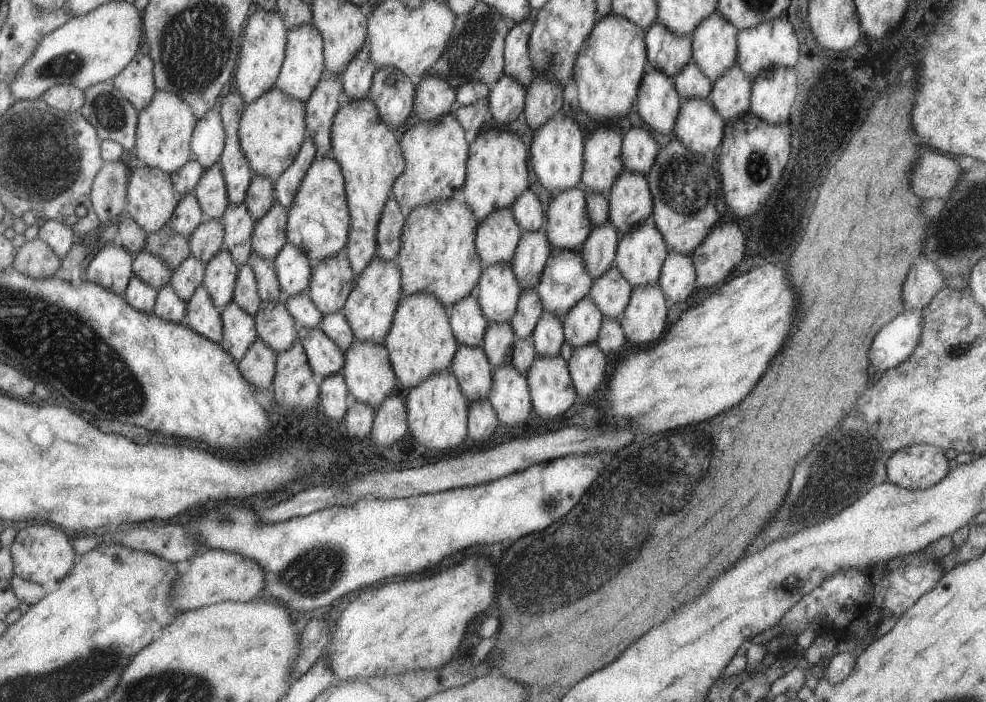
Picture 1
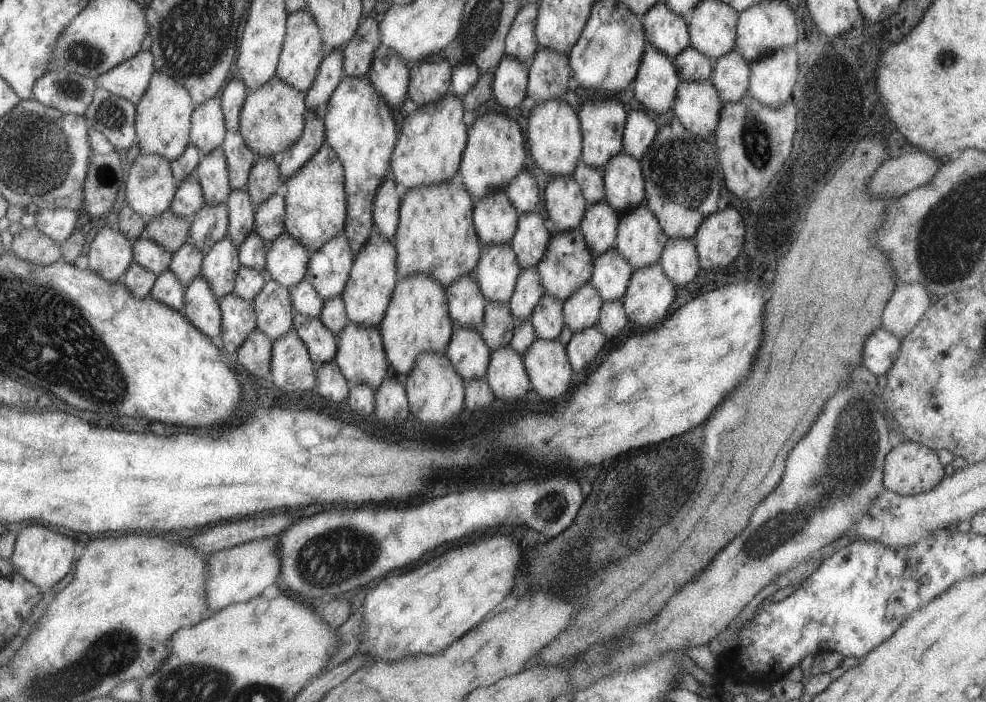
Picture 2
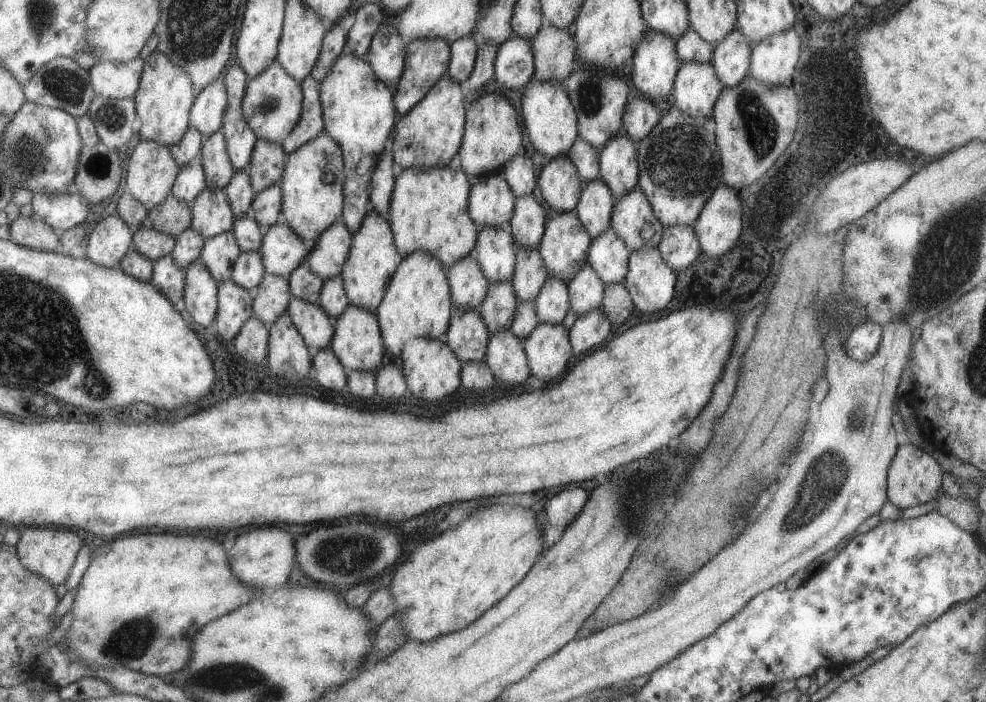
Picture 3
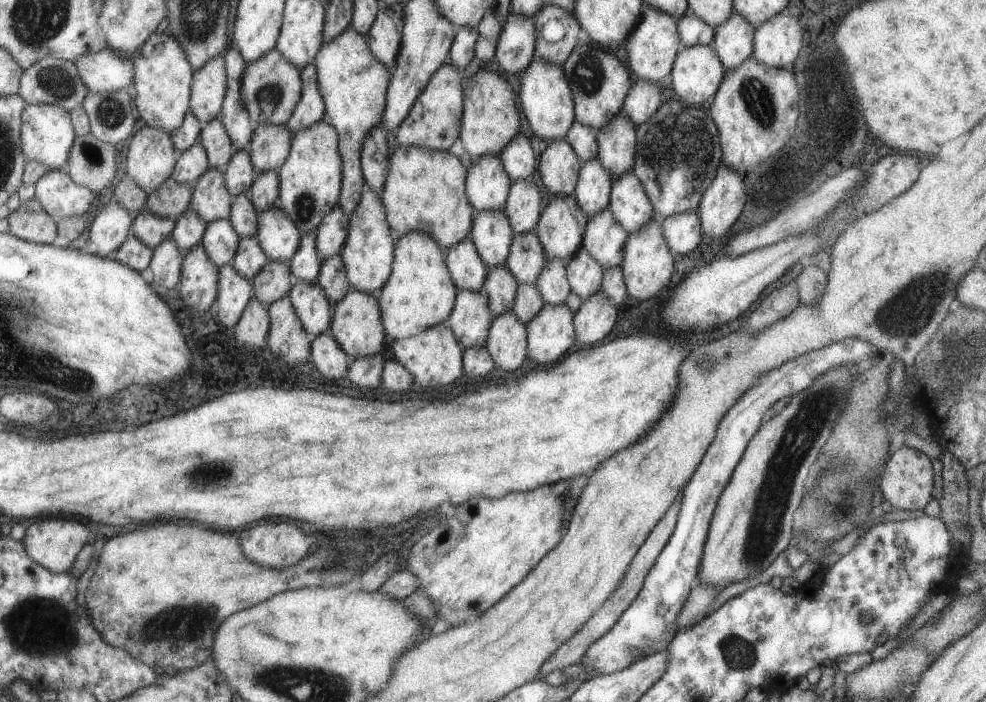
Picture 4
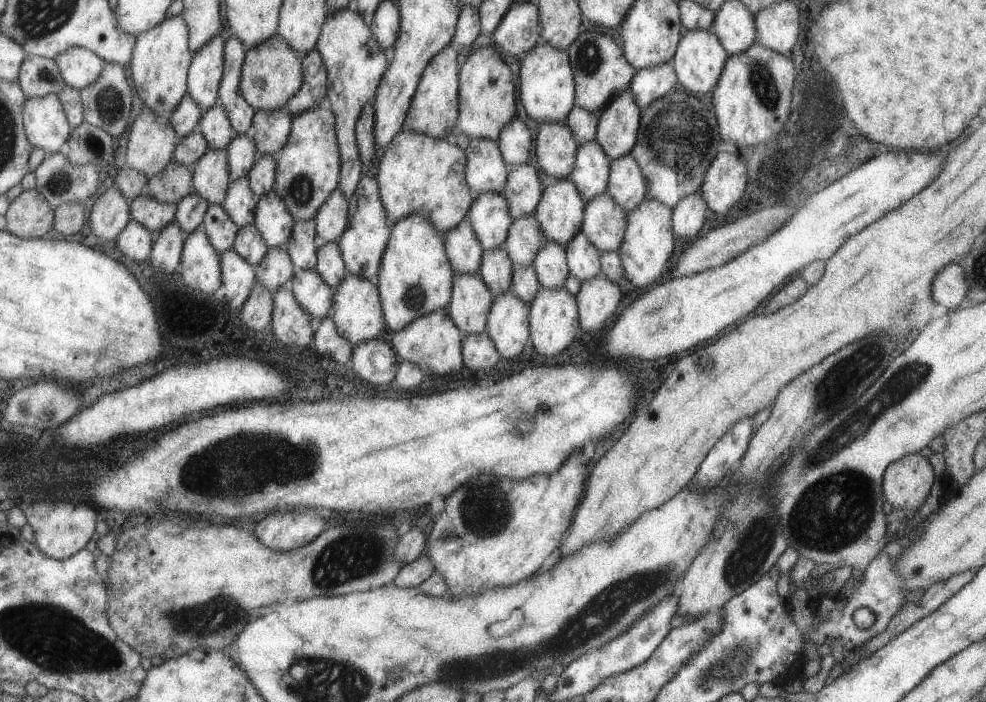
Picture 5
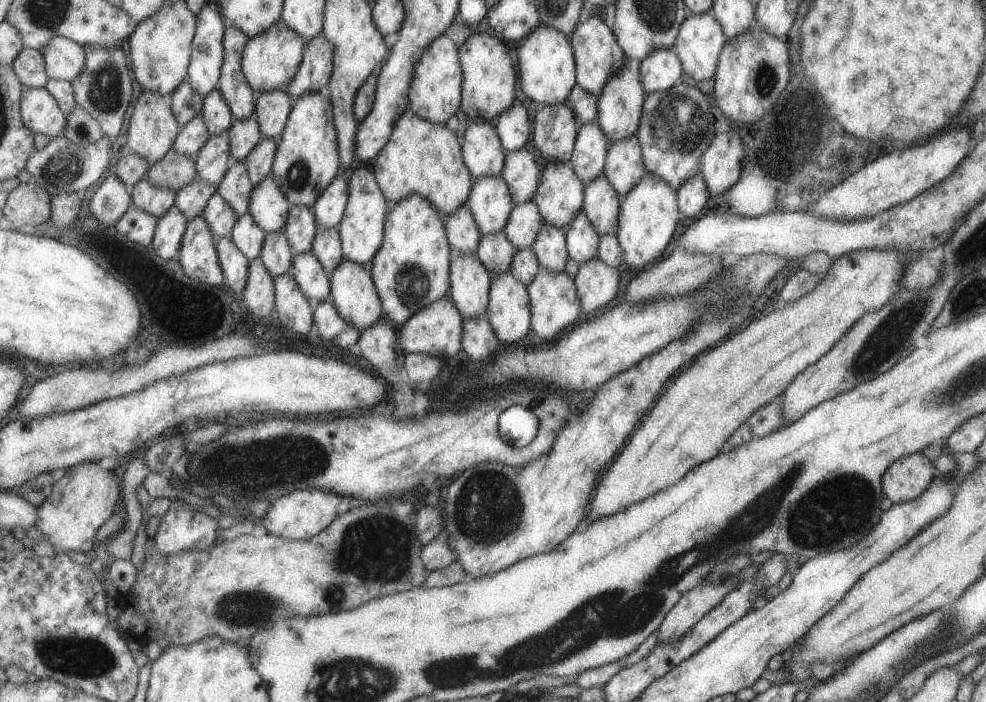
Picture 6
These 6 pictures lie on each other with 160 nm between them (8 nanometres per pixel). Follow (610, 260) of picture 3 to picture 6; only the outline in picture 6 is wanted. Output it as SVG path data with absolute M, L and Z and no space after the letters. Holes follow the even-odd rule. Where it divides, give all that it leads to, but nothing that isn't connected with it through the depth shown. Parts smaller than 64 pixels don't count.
M604 173L582 188L582 211L598 235L614 233L621 197L612 189Z

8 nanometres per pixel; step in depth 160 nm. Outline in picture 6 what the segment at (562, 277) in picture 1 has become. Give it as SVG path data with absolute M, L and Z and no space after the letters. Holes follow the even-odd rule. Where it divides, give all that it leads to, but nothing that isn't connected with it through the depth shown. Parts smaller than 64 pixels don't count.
M570 161L545 162L532 196L543 222L567 229L571 220L582 210L583 185Z

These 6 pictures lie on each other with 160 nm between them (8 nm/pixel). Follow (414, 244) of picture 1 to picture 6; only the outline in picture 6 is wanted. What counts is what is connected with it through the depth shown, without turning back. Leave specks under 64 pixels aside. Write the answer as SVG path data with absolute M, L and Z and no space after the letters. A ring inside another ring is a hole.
M405 109L395 121L387 142L377 153L375 165L372 168L374 179L387 200L387 210L400 198L416 194L426 198L443 218L450 215L466 201L473 184L473 178L463 162L461 153L462 150L455 139L454 132L447 128L445 123L435 124L425 121L424 118L417 116L411 109Z

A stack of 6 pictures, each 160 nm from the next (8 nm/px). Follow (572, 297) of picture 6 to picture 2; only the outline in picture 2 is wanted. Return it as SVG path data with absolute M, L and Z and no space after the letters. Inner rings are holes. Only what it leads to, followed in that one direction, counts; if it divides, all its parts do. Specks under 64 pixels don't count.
M536 338L523 354L522 361L531 389L547 400L557 400L569 390L569 382L575 384L574 377L571 377L572 368L567 360L565 347L558 338L553 340Z

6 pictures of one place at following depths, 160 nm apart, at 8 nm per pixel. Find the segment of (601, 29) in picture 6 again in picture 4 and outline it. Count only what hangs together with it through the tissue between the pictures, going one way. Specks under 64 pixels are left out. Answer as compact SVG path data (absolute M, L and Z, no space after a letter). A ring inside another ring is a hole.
M591 40L583 44L576 42L561 67L572 94L575 121L597 130L621 110L632 84L627 68L615 57L613 51L600 47Z

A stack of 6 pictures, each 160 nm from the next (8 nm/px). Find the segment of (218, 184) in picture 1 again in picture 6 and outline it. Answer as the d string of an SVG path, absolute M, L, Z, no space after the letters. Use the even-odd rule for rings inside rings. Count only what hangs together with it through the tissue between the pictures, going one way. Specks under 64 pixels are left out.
M217 87L202 97L200 114L211 135L226 131L235 119Z

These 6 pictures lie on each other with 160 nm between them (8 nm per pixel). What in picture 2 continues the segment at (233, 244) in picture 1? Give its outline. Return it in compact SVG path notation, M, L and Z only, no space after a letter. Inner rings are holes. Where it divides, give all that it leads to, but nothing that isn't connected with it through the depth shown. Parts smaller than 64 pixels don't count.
M244 187L231 189L224 203L228 210L226 236L238 248L247 233L254 230L254 204Z

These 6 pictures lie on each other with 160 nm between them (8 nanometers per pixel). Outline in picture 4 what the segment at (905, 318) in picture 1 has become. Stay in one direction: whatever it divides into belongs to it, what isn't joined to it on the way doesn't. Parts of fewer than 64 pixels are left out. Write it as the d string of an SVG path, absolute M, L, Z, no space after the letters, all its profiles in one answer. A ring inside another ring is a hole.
M844 338L829 346L807 351L758 376L758 382L745 391L723 415L716 428L715 438L706 448L695 472L682 488L675 526L665 546L647 571L641 588L631 604L620 614L615 624L593 641L578 662L583 672L602 675L627 668L633 661L667 648L676 632L676 618L690 590L698 584L696 572L702 555L708 526L721 491L727 484L735 465L751 437L762 423L762 414L783 396L789 397L807 388L818 375L833 365L855 365L869 358L874 348L858 338Z

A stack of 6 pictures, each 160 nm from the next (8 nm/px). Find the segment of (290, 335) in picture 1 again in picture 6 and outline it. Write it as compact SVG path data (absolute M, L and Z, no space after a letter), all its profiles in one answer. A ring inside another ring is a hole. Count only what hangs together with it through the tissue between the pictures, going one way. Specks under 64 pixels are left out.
M283 231L265 233L260 255L265 270L272 277L289 273L292 250Z

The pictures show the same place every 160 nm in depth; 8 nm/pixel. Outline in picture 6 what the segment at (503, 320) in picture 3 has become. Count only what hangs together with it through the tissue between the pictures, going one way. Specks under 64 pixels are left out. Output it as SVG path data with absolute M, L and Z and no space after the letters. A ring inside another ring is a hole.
M502 230L480 236L474 255L489 271L492 278L510 268L514 246Z

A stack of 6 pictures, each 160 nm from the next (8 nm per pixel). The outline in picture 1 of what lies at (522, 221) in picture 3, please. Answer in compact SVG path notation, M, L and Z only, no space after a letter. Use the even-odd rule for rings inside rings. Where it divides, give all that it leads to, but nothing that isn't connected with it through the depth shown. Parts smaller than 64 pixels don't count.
M539 229L522 231L510 264L521 288L536 286L552 248L546 234Z

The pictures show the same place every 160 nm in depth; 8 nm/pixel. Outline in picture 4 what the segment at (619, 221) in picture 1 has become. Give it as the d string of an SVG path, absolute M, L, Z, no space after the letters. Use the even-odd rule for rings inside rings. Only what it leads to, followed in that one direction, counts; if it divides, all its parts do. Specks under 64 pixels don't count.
M618 112L595 133L598 144L596 157L614 181L633 166L637 146L635 126L632 120Z

